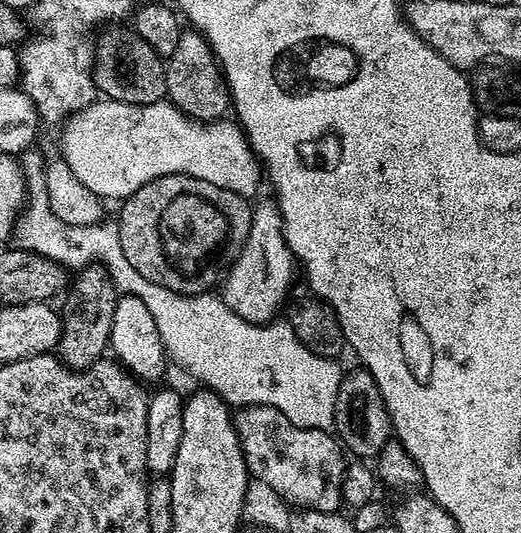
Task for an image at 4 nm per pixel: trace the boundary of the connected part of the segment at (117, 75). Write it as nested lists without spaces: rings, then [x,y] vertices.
[[[108,25],[94,45],[93,80],[98,91],[119,103],[151,104],[166,96],[166,70],[164,59],[140,38],[130,27]]]

